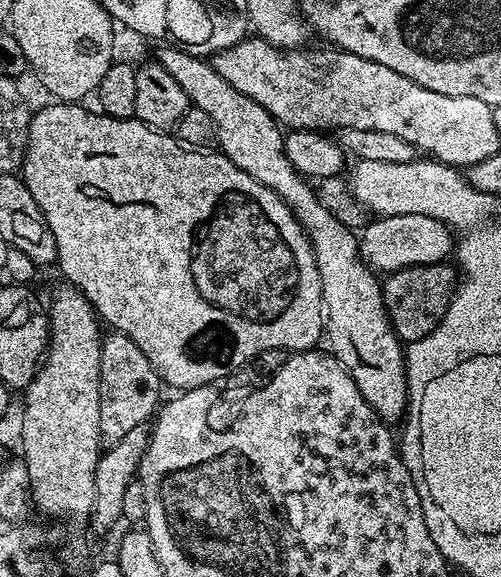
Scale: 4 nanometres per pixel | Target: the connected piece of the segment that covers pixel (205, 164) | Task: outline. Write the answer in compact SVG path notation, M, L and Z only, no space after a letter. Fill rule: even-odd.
M52 104L56 106L44 106L37 114L31 115L28 124L28 144L24 148L24 161L22 163L22 184L26 188L30 188L30 196L34 196L34 200L38 200L38 208L42 212L44 222L50 228L50 232L54 236L54 244L56 245L56 262L60 270L65 274L67 281L76 289L81 290L87 300L96 310L97 315L105 323L112 325L111 329L118 334L125 334L130 340L134 340L134 344L138 344L138 348L142 348L146 360L150 360L150 364L154 364L154 368L158 372L161 383L165 387L177 386L177 391L183 392L193 390L199 386L211 387L212 382L227 379L233 375L240 366L247 364L249 360L258 356L259 353L266 349L282 349L285 352L303 352L313 349L317 345L316 341L321 341L322 335L326 330L326 315L324 312L324 297L322 296L322 280L318 272L318 264L316 257L312 251L312 242L304 233L303 226L297 220L296 215L284 203L277 194L270 188L266 188L262 184L258 184L258 180L254 180L254 176L250 176L246 172L242 172L242 168L235 166L223 152L205 152L203 150L190 150L185 148L171 133L163 130L153 130L144 122L136 118L111 118L109 114L97 112L95 109L87 110L84 104Z

